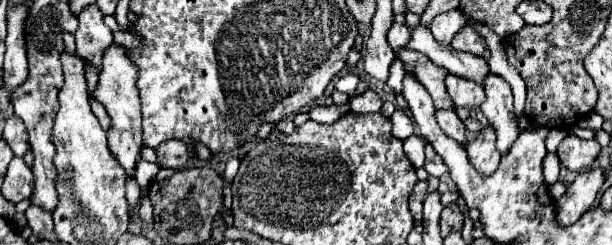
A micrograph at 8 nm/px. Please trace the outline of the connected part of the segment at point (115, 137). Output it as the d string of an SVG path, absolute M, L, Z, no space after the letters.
M115 43L103 55L103 71L99 73L97 89L93 93L93 99L103 103L111 117L111 127L107 129L109 151L117 159L117 163L125 169L127 177L131 177L135 173L135 165L137 165L141 149L143 149L141 105L139 105L139 91L135 87L135 75L137 75L137 69L135 69L135 65L131 65L131 59L127 57L127 49Z

